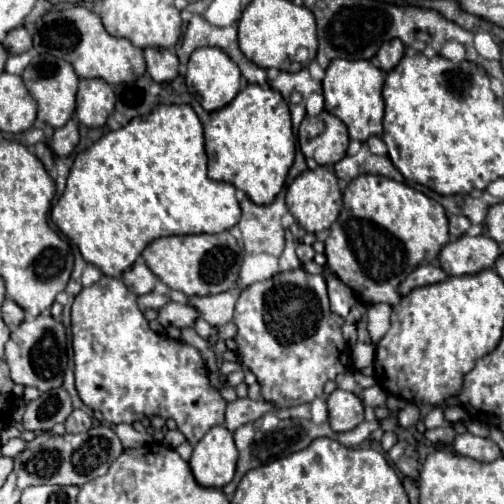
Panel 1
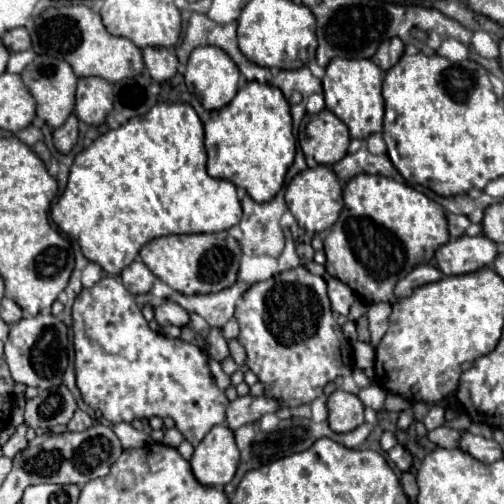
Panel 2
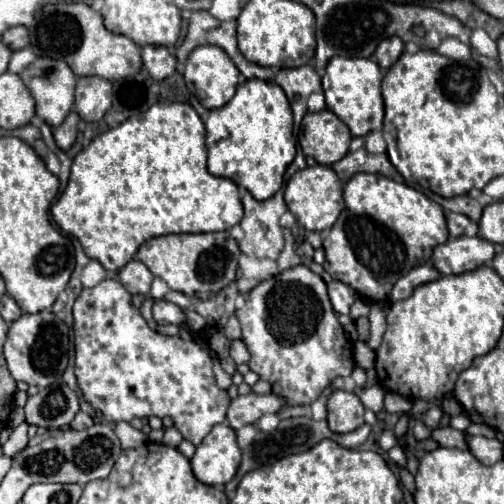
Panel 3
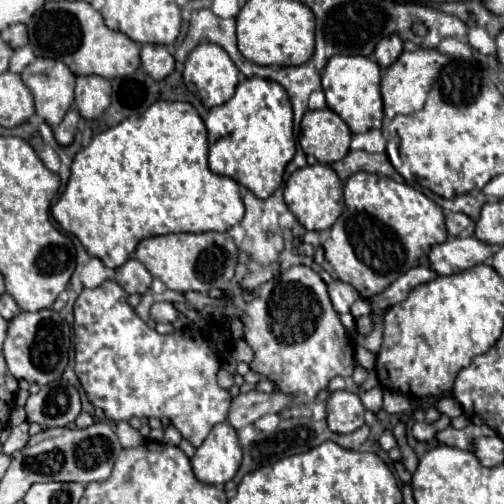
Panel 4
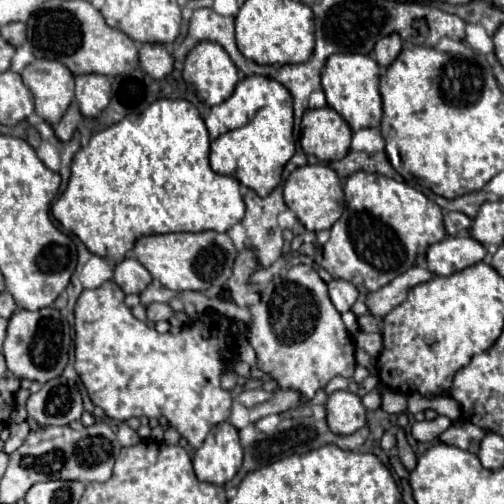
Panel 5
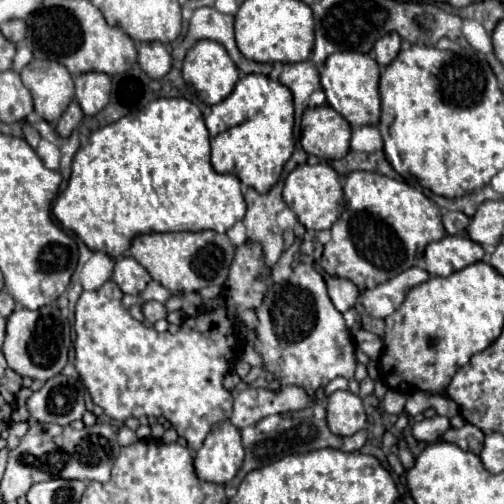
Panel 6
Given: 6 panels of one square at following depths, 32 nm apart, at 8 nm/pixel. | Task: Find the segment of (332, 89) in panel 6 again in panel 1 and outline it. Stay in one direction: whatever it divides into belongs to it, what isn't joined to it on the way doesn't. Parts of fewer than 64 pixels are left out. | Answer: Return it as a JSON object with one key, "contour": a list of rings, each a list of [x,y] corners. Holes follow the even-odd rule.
{"contour":[[[332,60],[326,68],[324,84],[324,100],[326,112],[338,116],[350,134],[350,140],[366,142],[370,136],[382,134],[382,116],[384,116],[384,100],[382,100],[382,86],[384,86],[384,72],[376,68],[370,60]]]}

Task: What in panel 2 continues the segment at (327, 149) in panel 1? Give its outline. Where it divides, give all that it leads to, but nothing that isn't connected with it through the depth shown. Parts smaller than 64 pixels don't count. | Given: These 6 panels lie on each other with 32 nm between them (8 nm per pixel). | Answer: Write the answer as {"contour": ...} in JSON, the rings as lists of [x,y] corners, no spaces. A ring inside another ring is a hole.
{"contour":[[[322,110],[316,116],[304,118],[304,134],[300,148],[304,156],[312,156],[318,164],[332,166],[348,152],[350,132],[342,120],[330,110]]]}

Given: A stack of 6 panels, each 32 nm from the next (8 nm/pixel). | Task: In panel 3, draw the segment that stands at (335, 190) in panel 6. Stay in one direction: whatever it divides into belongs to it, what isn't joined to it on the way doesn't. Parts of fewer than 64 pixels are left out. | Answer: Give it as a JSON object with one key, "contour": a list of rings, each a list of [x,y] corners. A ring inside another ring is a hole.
{"contour":[[[316,164],[312,168],[298,170],[286,184],[284,198],[288,204],[288,210],[296,216],[298,224],[306,228],[308,232],[322,232],[326,228],[332,228],[332,224],[338,220],[344,200],[342,200],[342,182],[338,180],[336,172],[330,166]]]}

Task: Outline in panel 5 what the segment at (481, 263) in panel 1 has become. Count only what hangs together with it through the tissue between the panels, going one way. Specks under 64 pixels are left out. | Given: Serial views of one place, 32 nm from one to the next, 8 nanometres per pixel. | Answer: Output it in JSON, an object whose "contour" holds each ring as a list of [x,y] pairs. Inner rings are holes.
{"contour":[[[446,236],[446,240],[428,248],[428,270],[438,276],[450,276],[486,258],[488,250],[472,236]]]}

